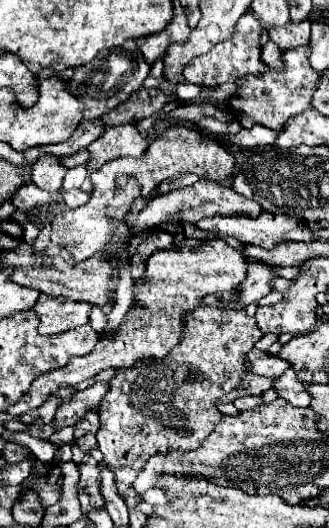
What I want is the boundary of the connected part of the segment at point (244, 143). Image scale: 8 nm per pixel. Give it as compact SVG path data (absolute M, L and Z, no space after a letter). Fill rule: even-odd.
M252 125L250 129L240 129L236 135L226 135L226 137L236 147L256 147L256 145L272 145L278 133L262 125Z

